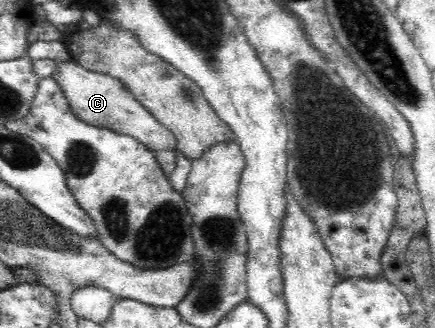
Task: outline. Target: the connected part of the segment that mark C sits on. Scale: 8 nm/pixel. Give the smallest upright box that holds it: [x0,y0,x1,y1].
[52,60,177,151]

